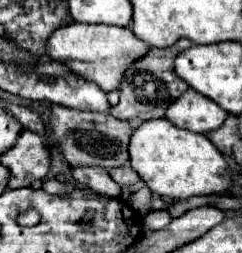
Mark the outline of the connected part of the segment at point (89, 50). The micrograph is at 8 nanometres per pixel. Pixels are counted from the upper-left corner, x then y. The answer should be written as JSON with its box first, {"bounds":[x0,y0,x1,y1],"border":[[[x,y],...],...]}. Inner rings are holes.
{"bounds":[46,23,150,93],"border":[[[68,23],[68,25],[60,25],[58,29],[54,29],[46,41],[48,57],[66,65],[78,77],[96,83],[106,93],[120,87],[120,75],[124,73],[124,67],[132,65],[148,49],[150,47],[140,43],[140,39],[132,37],[132,31],[128,31],[128,27],[120,29],[114,25]]]}

